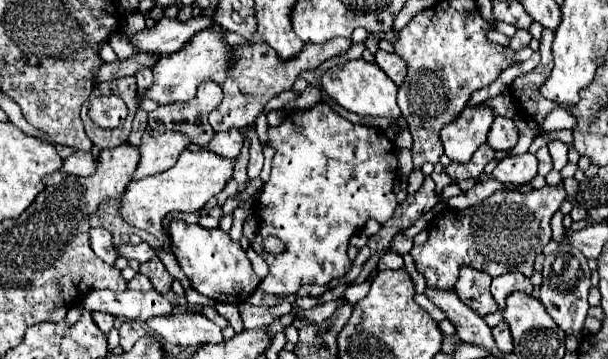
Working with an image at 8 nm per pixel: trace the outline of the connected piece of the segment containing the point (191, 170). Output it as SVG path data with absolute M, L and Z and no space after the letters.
M205 148L199 152L185 150L185 152L181 152L177 164L173 168L169 168L167 172L129 182L129 186L123 194L123 204L121 204L119 214L123 216L125 222L157 236L161 242L165 242L167 236L161 232L161 220L165 218L165 214L171 210L197 212L199 208L203 208L233 178L235 162L237 162L237 158L225 158L225 156L219 156Z

